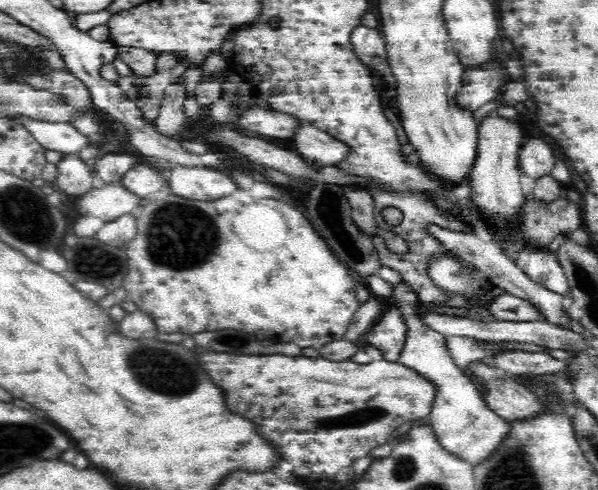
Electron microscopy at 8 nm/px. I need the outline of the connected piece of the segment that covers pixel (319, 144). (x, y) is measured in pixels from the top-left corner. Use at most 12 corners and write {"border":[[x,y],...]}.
{"border":[[301,122],[293,134],[298,154],[324,165],[341,162],[347,144]]}

